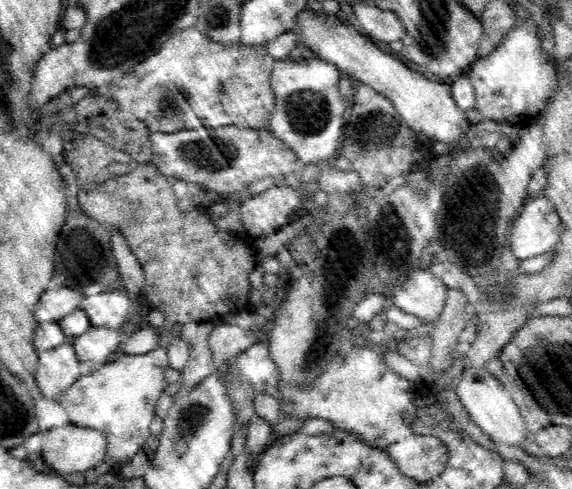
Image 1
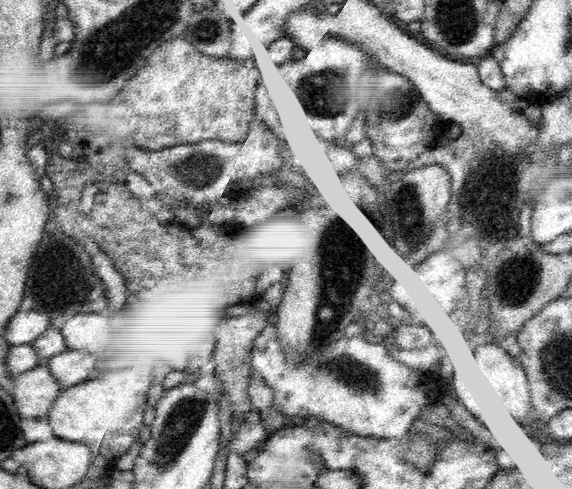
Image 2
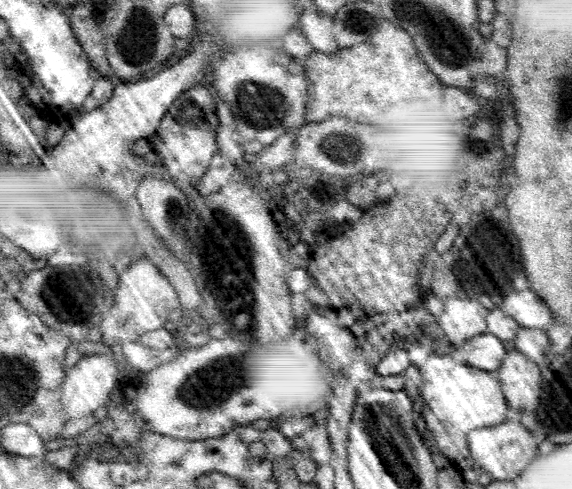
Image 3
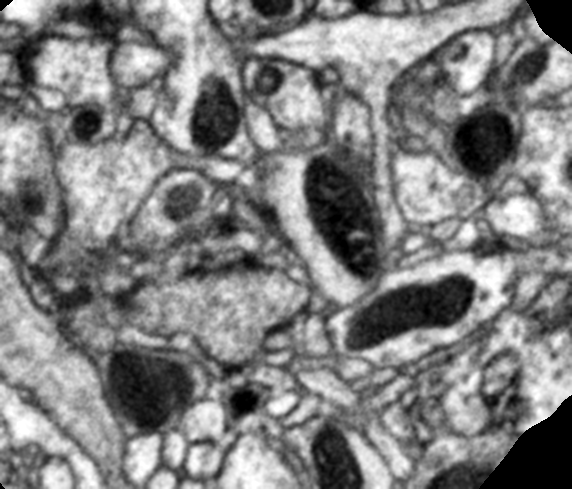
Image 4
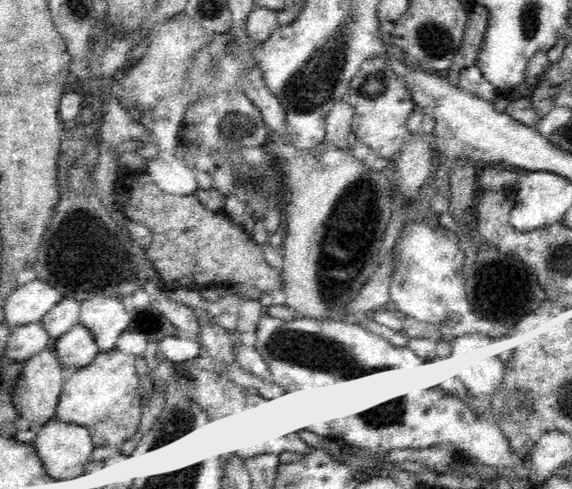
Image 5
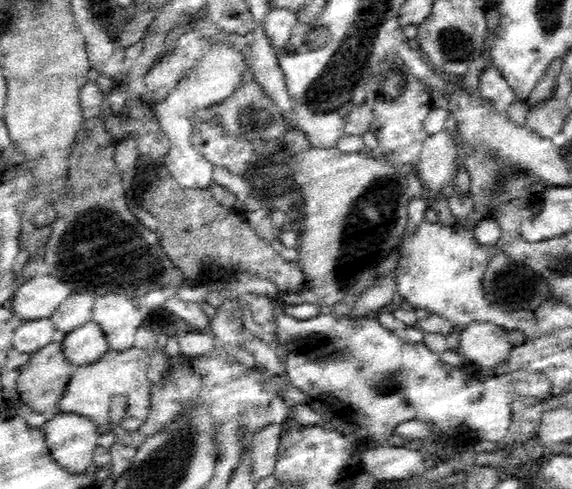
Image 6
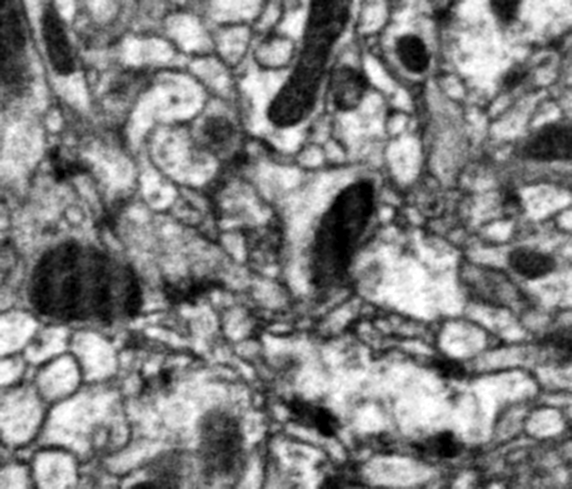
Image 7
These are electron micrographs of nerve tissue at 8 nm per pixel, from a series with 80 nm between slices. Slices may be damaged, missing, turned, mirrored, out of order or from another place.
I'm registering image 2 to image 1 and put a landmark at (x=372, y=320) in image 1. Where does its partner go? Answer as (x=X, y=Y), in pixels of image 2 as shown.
(x=371, y=314)

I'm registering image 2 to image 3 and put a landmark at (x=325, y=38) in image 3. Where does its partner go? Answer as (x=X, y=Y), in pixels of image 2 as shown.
(x=237, y=49)

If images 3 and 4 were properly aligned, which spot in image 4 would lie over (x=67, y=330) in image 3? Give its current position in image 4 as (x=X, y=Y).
(x=507, y=167)

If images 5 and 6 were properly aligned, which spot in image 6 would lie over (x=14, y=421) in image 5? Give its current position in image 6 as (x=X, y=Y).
(x=23, y=407)

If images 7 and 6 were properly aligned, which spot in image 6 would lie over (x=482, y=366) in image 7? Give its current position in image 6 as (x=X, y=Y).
(x=504, y=363)

